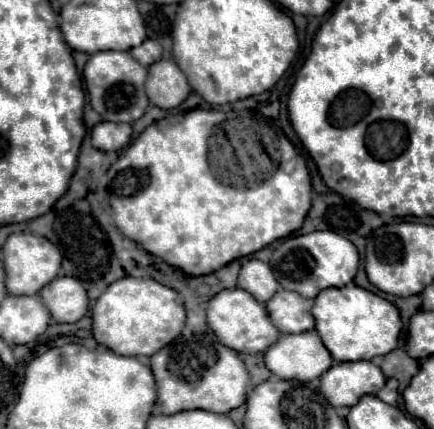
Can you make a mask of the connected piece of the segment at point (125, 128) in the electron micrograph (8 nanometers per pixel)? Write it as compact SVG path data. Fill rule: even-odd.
M101 121L91 131L91 143L101 151L119 151L129 145L131 135L133 135L133 129L129 123Z

